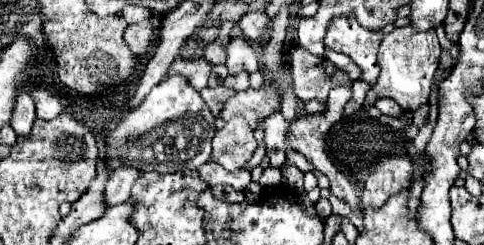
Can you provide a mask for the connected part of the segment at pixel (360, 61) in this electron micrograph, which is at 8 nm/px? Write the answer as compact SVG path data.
M356 17L334 19L328 27L324 43L334 51L346 53L362 69L362 81L374 85L380 73L380 66L377 63L380 33L364 29L354 19Z

